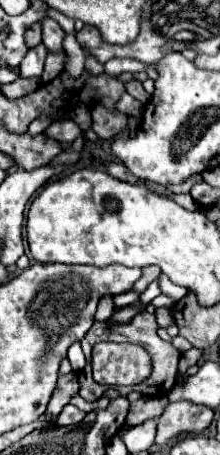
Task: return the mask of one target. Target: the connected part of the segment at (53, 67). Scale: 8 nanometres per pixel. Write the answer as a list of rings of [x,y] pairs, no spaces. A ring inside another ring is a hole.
[[[49,53],[47,55],[47,63],[45,63],[45,71],[43,71],[43,75],[41,75],[41,81],[43,83],[49,83],[49,81],[53,81],[57,75],[59,75],[59,71],[63,69],[63,53],[59,53],[59,55],[53,55],[53,53]]]

